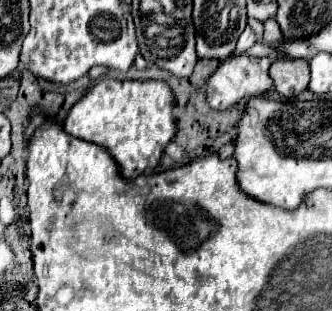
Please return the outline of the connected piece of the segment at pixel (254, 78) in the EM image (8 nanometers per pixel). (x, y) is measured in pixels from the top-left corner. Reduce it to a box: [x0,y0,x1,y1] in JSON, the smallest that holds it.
[206,56,272,110]

